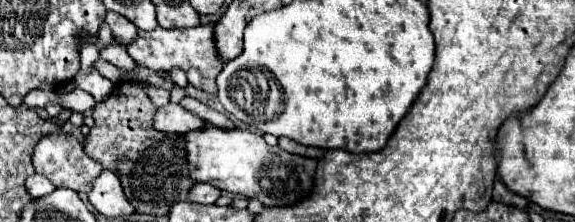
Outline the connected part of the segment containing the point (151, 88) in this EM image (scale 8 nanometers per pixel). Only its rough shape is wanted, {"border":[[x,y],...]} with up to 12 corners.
{"border":[[122,79],[148,85],[146,95],[156,107],[164,107],[170,101],[170,93],[144,79]]}

